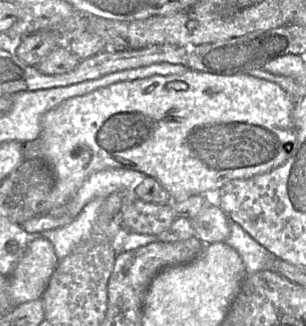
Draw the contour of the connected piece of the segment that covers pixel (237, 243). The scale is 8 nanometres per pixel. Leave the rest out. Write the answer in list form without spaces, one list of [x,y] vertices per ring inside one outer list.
[[[229,221],[230,235],[224,241],[240,255],[246,274],[262,270],[272,270],[276,257],[254,240],[239,224]]]

